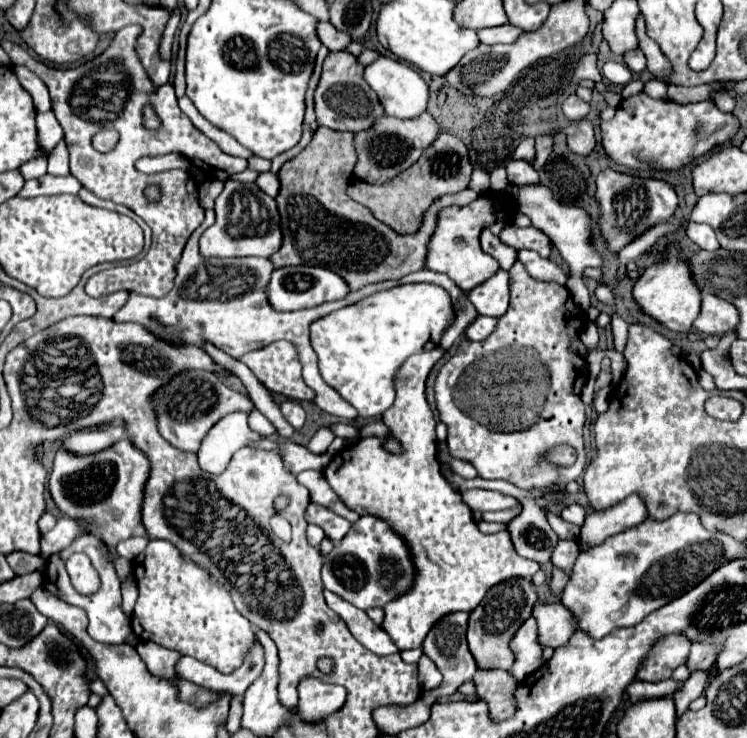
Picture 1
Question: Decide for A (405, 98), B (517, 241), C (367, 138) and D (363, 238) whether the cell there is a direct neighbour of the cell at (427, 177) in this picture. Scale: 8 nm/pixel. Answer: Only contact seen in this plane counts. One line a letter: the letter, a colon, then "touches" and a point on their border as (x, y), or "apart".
A: apart
B: apart
C: touches (398, 173)
D: touches (385, 223)

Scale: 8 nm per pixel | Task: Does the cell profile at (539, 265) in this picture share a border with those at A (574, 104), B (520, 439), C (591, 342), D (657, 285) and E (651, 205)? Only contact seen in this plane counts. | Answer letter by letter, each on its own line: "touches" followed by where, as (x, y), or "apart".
A: apart
B: touches (537, 278)
C: apart
D: apart
E: apart

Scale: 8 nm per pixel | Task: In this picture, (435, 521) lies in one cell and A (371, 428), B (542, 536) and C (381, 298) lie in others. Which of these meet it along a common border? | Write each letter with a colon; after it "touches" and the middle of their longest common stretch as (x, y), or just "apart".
A: touches (379, 435)
B: touches (517, 552)
C: touches (398, 372)

